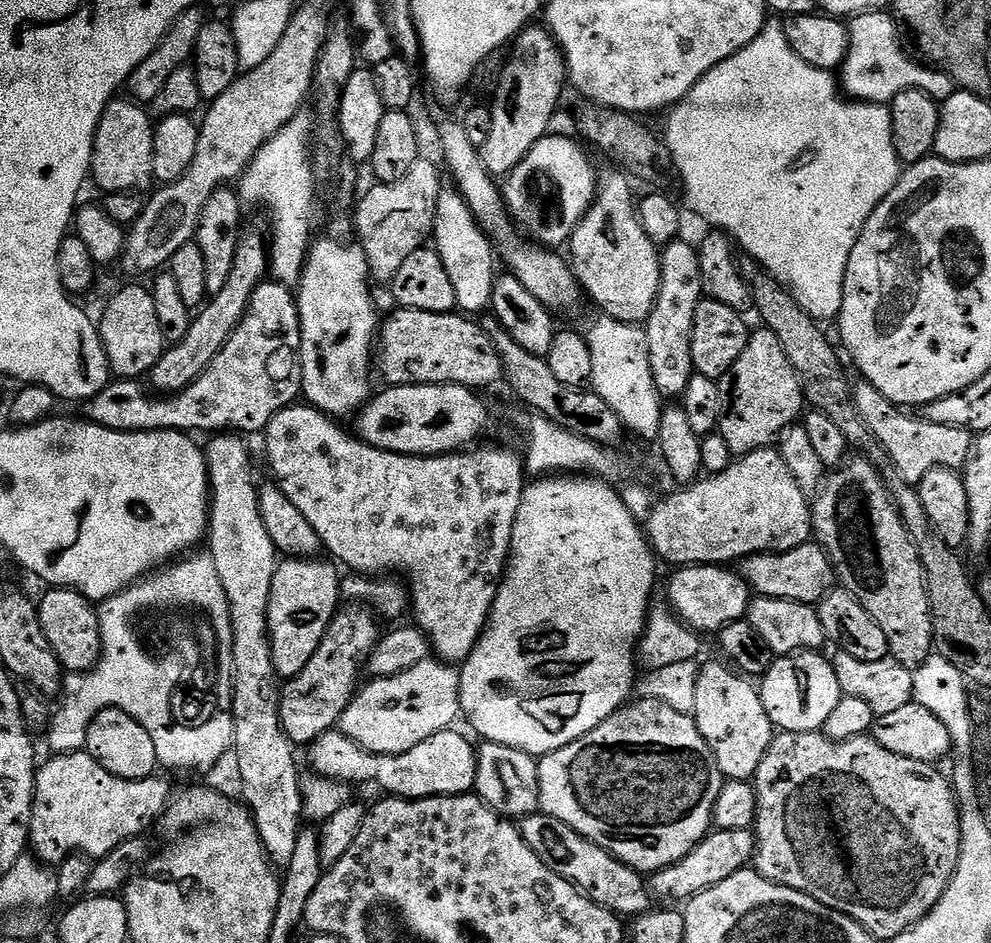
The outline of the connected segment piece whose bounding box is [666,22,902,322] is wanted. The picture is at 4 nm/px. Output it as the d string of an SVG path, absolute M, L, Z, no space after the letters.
M768 22L758 34L758 38L754 38L754 42L750 42L730 58L718 62L718 66L709 70L667 116L666 143L672 155L674 172L680 175L680 180L684 183L684 200L688 203L689 210L697 212L702 219L709 220L713 229L723 230L739 247L741 244L745 248L743 251L753 256L761 269L766 270L773 279L784 285L813 319L817 322L832 319L835 321L842 310L842 294L850 254L854 254L854 246L870 214L874 214L882 198L886 198L886 194L890 194L890 190L894 190L894 186L900 181L902 161L894 146L891 111L883 104L866 104L863 100L846 98L837 77L832 72L803 64L797 56L792 55L792 47L786 40L783 23Z

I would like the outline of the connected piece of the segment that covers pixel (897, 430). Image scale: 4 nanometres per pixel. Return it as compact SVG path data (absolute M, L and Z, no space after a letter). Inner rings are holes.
M857 379L851 385L852 404L862 422L872 434L872 439L884 447L886 455L892 459L895 475L901 476L907 484L919 486L922 478L935 468L963 469L972 454L973 433L958 426L940 426L919 415L907 416L903 407L893 404L890 398L882 395L870 381Z

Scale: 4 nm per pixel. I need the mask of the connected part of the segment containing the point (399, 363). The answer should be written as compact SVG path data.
M413 308L395 309L392 317L381 323L378 333L378 372L392 386L402 384L460 384L464 388L481 390L501 383L504 367L494 342L475 319L452 312L427 312Z

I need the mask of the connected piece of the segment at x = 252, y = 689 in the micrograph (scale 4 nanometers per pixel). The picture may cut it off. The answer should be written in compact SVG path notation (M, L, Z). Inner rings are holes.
M216 434L211 437L212 440L206 444L206 459L208 462L208 482L210 485L210 515L208 517L208 530L206 533L207 551L212 557L212 566L214 576L220 579L220 588L224 591L223 599L226 601L226 616L232 619L232 668L231 671L236 677L236 685L234 686L234 694L232 695L232 718L230 721L230 740L234 745L236 743L236 768L240 771L240 788L244 791L242 797L243 803L252 814L252 820L256 824L256 829L260 835L260 841L264 847L269 861L276 866L286 866L292 858L294 858L294 846L298 846L298 838L302 831L300 820L304 816L304 793L302 791L302 783L300 784L300 772L296 769L296 756L294 745L291 740L284 734L284 727L280 721L280 698L282 695L282 680L276 674L276 666L274 664L274 654L272 653L272 639L268 633L268 607L270 606L270 586L274 582L274 574L278 563L278 553L274 542L270 542L270 534L266 530L266 522L262 522L262 510L260 509L260 493L258 491L258 480L252 477L252 456L248 453L248 448L240 440L241 437L236 434Z

